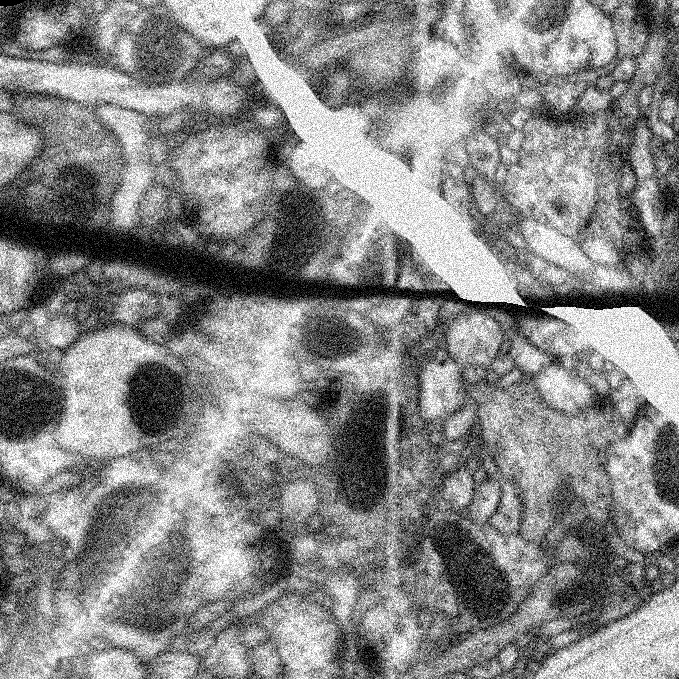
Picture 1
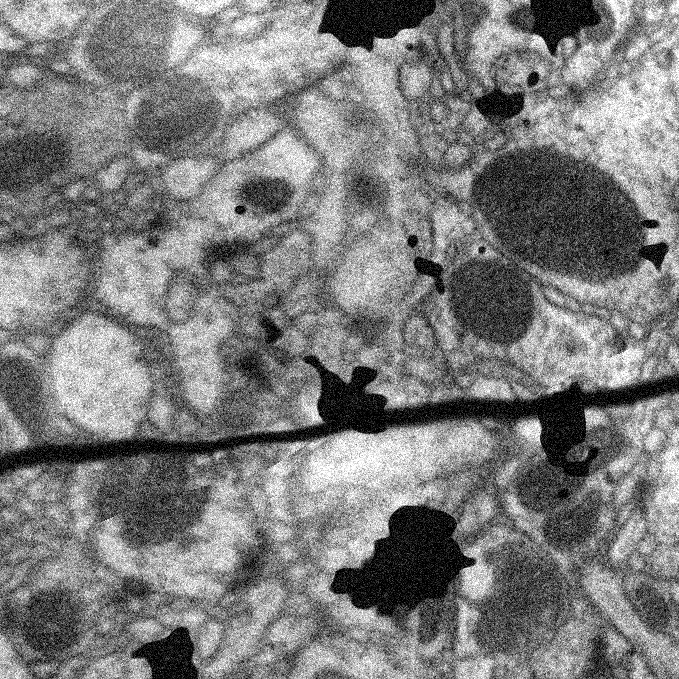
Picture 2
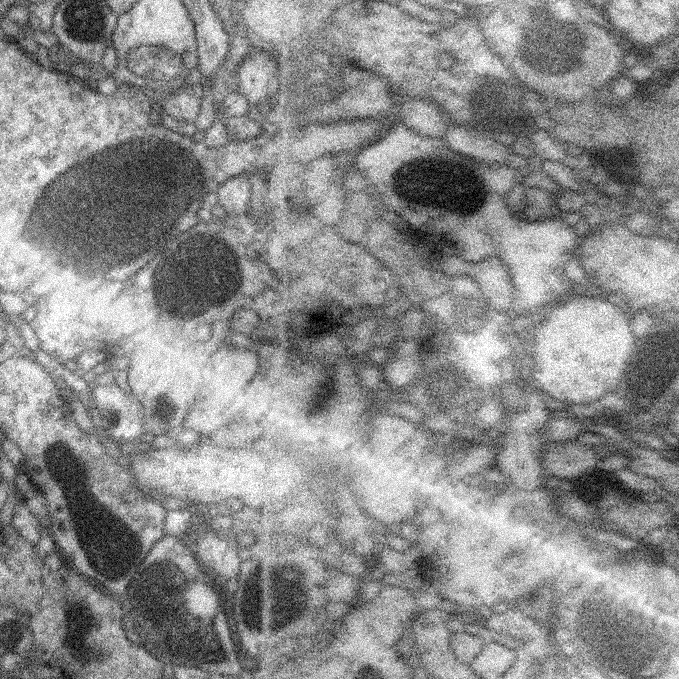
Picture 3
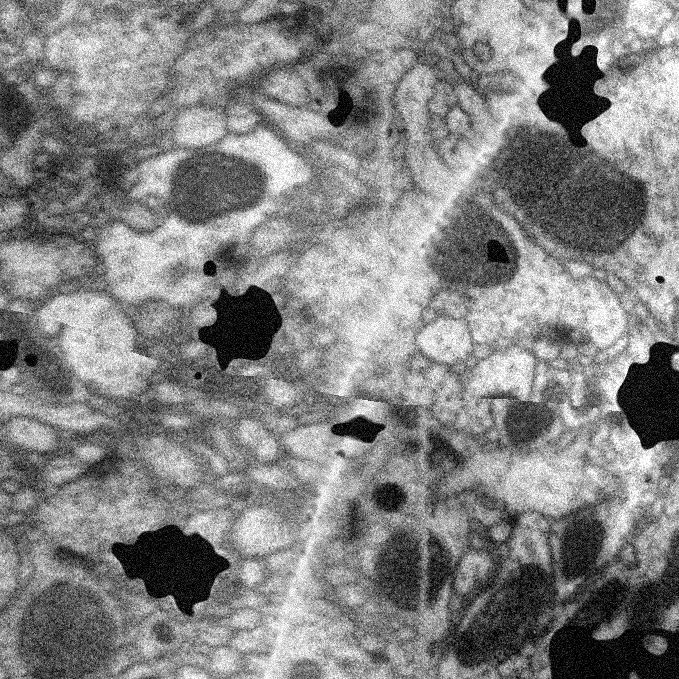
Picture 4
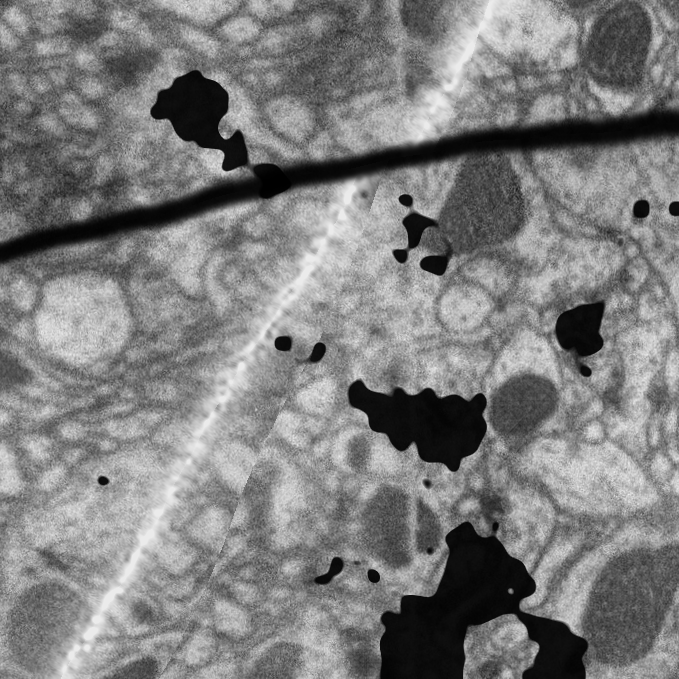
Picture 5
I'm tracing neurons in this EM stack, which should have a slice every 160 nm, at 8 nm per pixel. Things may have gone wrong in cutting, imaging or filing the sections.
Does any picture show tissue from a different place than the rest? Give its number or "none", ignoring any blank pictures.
none

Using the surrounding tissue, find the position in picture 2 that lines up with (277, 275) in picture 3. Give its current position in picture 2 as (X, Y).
(399, 288)

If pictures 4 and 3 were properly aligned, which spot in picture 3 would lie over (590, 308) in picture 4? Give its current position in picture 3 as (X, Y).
(70, 312)

